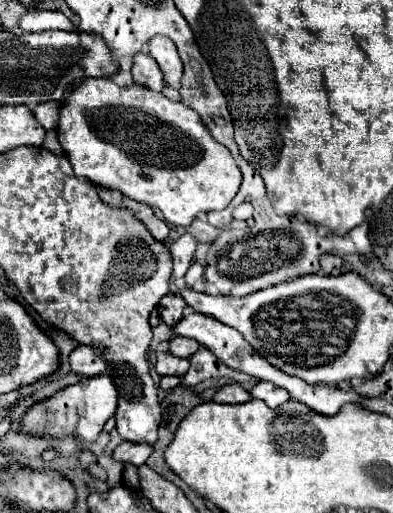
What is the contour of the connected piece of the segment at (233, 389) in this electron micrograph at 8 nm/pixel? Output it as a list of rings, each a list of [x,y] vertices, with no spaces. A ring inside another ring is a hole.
[[[229,384],[229,386],[223,386],[213,396],[213,400],[219,404],[243,404],[251,400],[251,394],[241,384]]]

